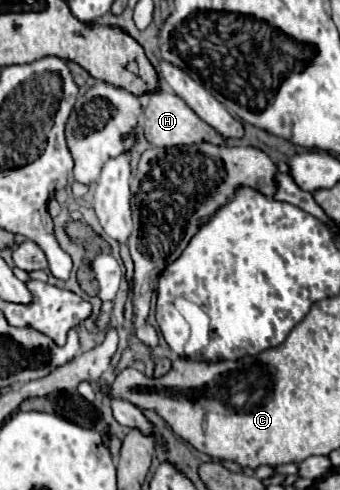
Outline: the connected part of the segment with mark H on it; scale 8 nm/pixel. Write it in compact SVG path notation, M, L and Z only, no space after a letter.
M157 90L149 94L149 104L145 108L145 138L153 146L169 148L169 146L183 146L183 144L199 144L199 142L209 142L221 146L225 140L221 134L217 134L209 124L205 124L177 94Z

